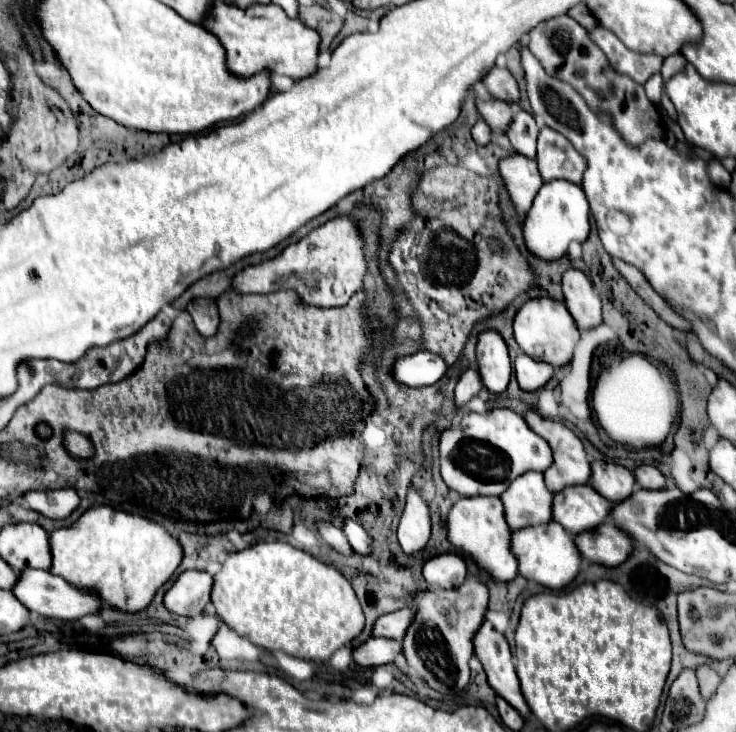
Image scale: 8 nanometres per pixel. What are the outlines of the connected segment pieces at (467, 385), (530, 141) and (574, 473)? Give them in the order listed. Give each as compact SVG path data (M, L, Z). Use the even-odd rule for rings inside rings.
M468 366L456 384L456 406L460 408L464 402L468 402L472 396L476 396L480 388L482 388L482 378L478 378L478 368Z
M520 110L514 120L510 122L508 130L506 130L506 136L510 138L512 146L516 152L520 154L526 154L530 158L536 156L536 138L538 138L538 126L534 122L534 118Z
M528 410L528 412L524 414L524 420L526 420L526 424L528 424L538 436L542 436L542 438L550 444L550 448L552 448L552 452L554 452L552 466L544 472L546 488L554 494L554 492L560 492L560 490L566 488L566 486L588 484L588 480L590 480L590 462L586 460L586 452L584 452L584 446L582 446L580 438L578 438L570 428L566 428L564 424L554 422L554 420L546 420L546 418L542 418L540 414L536 414L534 410Z

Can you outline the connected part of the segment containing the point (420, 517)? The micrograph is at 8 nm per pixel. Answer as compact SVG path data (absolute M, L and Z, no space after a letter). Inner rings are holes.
M410 488L406 496L404 514L398 524L398 542L406 554L422 550L430 536L430 512L420 494Z

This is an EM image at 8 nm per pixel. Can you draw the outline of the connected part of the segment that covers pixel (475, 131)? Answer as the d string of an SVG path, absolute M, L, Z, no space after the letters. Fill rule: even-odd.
M478 120L472 126L472 138L476 144L488 144L490 142L490 128L484 124L484 120Z

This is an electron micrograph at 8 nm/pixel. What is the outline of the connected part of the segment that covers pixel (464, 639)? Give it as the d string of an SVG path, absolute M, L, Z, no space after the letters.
M472 576L468 580L468 602L458 590L422 590L422 594L412 596L410 610L414 618L402 640L402 650L408 666L416 670L424 682L440 694L456 694L464 690L470 680L468 660L474 654L472 636L480 628L488 606L488 590Z

